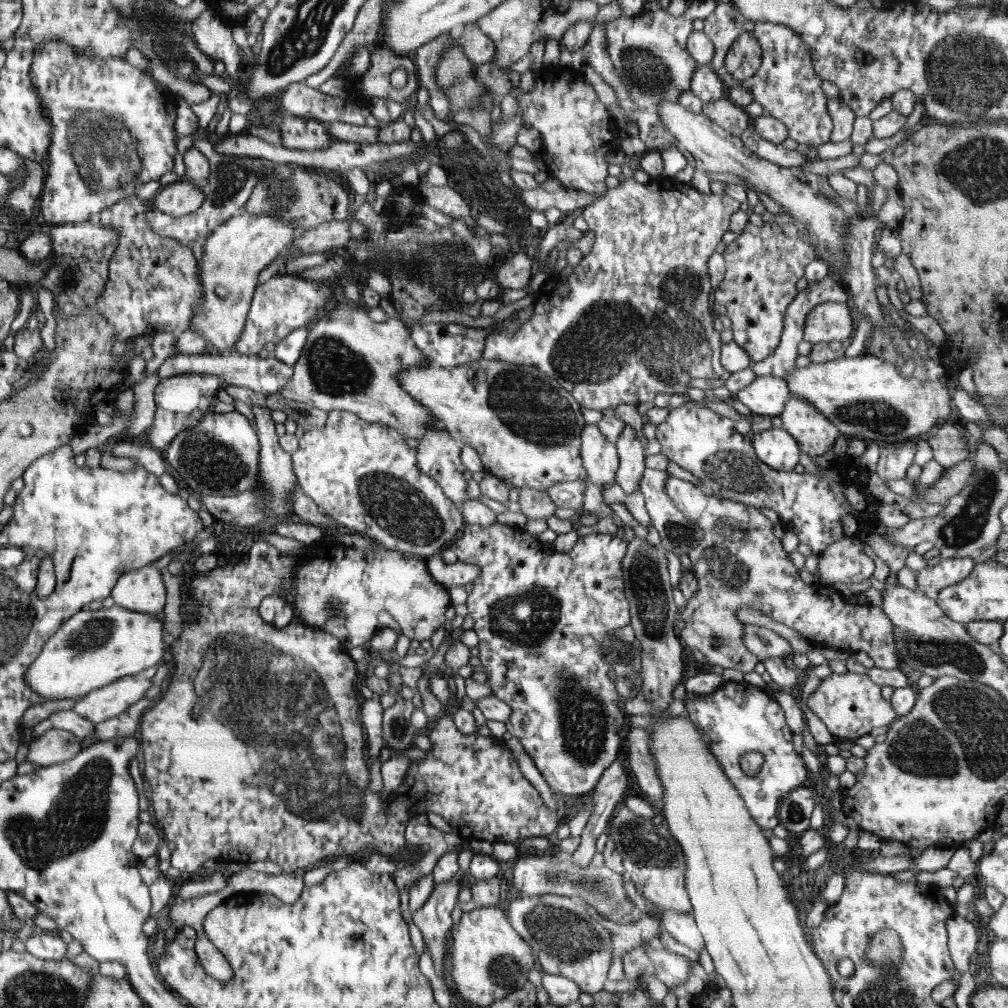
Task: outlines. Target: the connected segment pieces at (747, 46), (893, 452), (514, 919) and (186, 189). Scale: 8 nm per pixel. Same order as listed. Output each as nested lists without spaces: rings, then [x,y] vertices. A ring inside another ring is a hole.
[[[742,31],[726,53],[725,67],[738,80],[750,78],[761,64],[761,46],[752,31]]]
[[[916,440],[888,443],[881,449],[877,463],[878,476],[886,483],[888,480],[905,478],[908,467],[913,463],[916,452]]]
[[[548,893],[540,896],[519,897],[509,904],[507,912],[507,919],[511,926],[527,943],[530,943],[536,964],[542,972],[569,979],[578,984],[583,992],[594,993],[602,990],[612,962],[612,937],[610,931],[587,911],[584,904],[566,895]]]
[[[179,180],[161,187],[151,204],[161,212],[176,218],[198,211],[205,202],[205,192],[188,180]]]

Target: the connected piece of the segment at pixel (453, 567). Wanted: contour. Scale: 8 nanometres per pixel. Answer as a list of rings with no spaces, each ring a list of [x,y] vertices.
[[[441,553],[432,555],[427,560],[430,576],[438,584],[450,588],[470,584],[479,575],[480,567],[472,563],[456,561],[454,564],[447,564],[442,559]]]

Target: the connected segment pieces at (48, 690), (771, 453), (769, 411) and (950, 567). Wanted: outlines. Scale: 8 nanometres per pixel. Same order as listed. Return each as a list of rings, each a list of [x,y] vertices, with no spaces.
[[[118,605],[98,610],[82,608],[61,624],[61,627],[46,641],[44,650],[26,671],[25,681],[32,692],[46,700],[82,699],[90,692],[104,688],[107,684],[125,676],[132,676],[158,664],[164,656],[164,622],[163,615],[149,615],[136,612]]]
[[[772,427],[751,436],[755,453],[764,464],[779,471],[794,469],[799,461],[801,448],[786,429]]]
[[[759,376],[738,391],[739,402],[746,404],[752,414],[781,416],[791,392],[788,383],[780,377]]]
[[[942,559],[939,564],[927,566],[917,573],[917,588],[936,599],[940,590],[964,580],[973,566],[972,559]]]

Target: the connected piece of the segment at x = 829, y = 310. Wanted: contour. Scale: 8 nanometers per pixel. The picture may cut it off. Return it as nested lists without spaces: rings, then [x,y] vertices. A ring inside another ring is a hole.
[[[826,302],[815,306],[806,317],[803,339],[812,345],[818,342],[843,342],[852,338],[852,316],[846,303]]]

